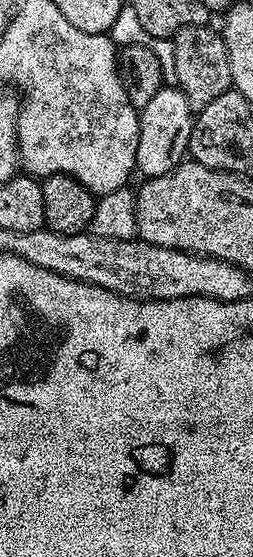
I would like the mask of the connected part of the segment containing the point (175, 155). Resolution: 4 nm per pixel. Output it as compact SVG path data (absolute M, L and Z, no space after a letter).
M164 85L140 109L138 124L140 125L140 141L136 145L137 170L143 171L143 176L163 175L177 167L187 158L190 149L190 138L196 115L188 105L188 97L178 90L177 86Z

